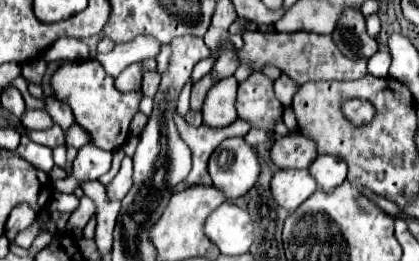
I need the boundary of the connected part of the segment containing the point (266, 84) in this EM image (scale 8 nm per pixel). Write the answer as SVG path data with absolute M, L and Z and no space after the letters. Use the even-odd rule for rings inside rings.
M255 72L239 84L235 108L237 116L249 122L251 128L263 128L269 132L275 132L275 124L283 114L283 106L273 92L273 80L263 72Z

